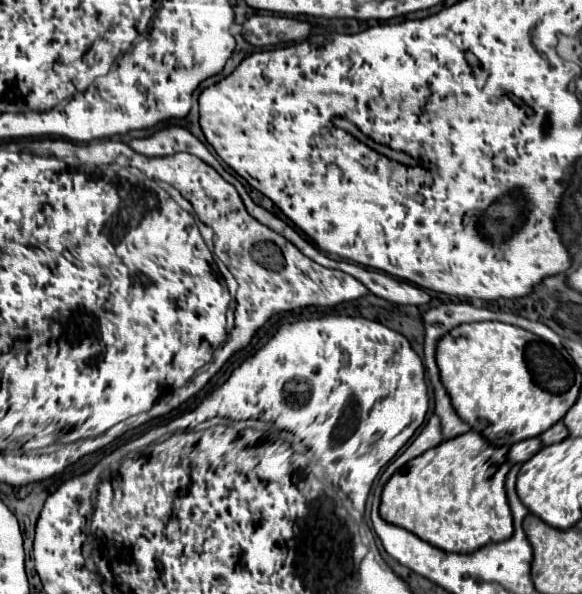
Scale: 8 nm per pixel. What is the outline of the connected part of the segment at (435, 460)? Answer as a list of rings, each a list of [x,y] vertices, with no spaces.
[[[468,431],[454,439],[442,441],[440,445],[418,455],[414,461],[408,461],[398,473],[394,473],[386,481],[382,489],[380,517],[392,525],[404,527],[406,531],[414,533],[422,541],[442,551],[472,553],[488,543],[498,543],[508,539],[514,529],[512,529],[512,513],[510,507],[506,505],[506,489],[504,489],[504,479],[510,469],[506,453],[508,447],[494,447],[476,431]]]

